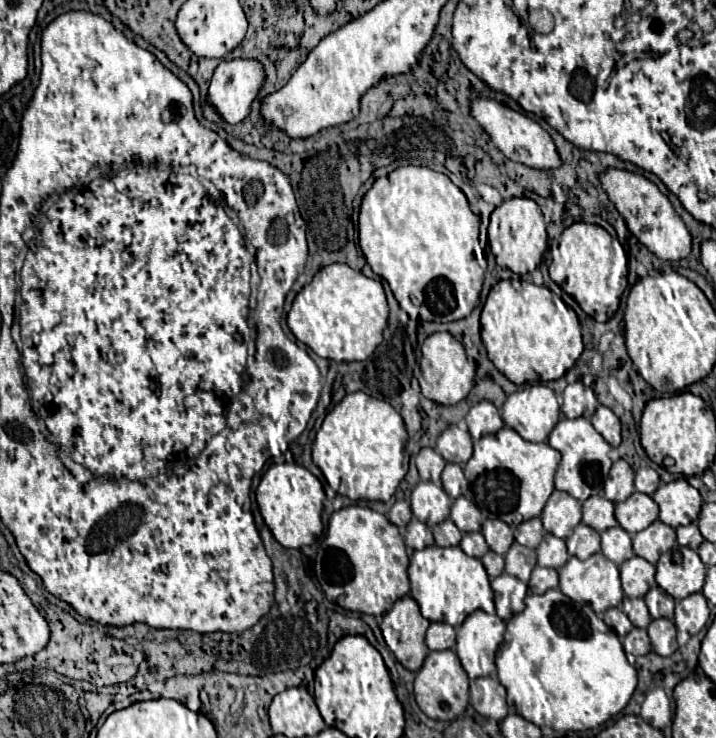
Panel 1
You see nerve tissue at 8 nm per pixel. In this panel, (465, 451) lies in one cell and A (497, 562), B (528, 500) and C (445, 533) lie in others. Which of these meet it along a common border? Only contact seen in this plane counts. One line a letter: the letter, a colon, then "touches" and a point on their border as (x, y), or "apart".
A: apart
B: touches (471, 455)
C: apart

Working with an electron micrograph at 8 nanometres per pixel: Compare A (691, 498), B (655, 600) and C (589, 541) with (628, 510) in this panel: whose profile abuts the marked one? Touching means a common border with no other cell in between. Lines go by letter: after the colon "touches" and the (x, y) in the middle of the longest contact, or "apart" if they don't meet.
A: touches (656, 505)
B: apart
C: apart

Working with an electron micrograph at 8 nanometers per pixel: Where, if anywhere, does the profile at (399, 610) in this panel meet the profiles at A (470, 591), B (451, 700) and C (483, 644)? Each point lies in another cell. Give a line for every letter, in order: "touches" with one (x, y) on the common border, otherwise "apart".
A: touches (419, 609)
B: touches (423, 661)
C: apart

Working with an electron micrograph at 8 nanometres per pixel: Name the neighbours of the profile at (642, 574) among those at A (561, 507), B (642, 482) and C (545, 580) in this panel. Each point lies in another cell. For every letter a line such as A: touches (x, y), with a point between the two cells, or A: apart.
A: apart
B: apart
C: apart

